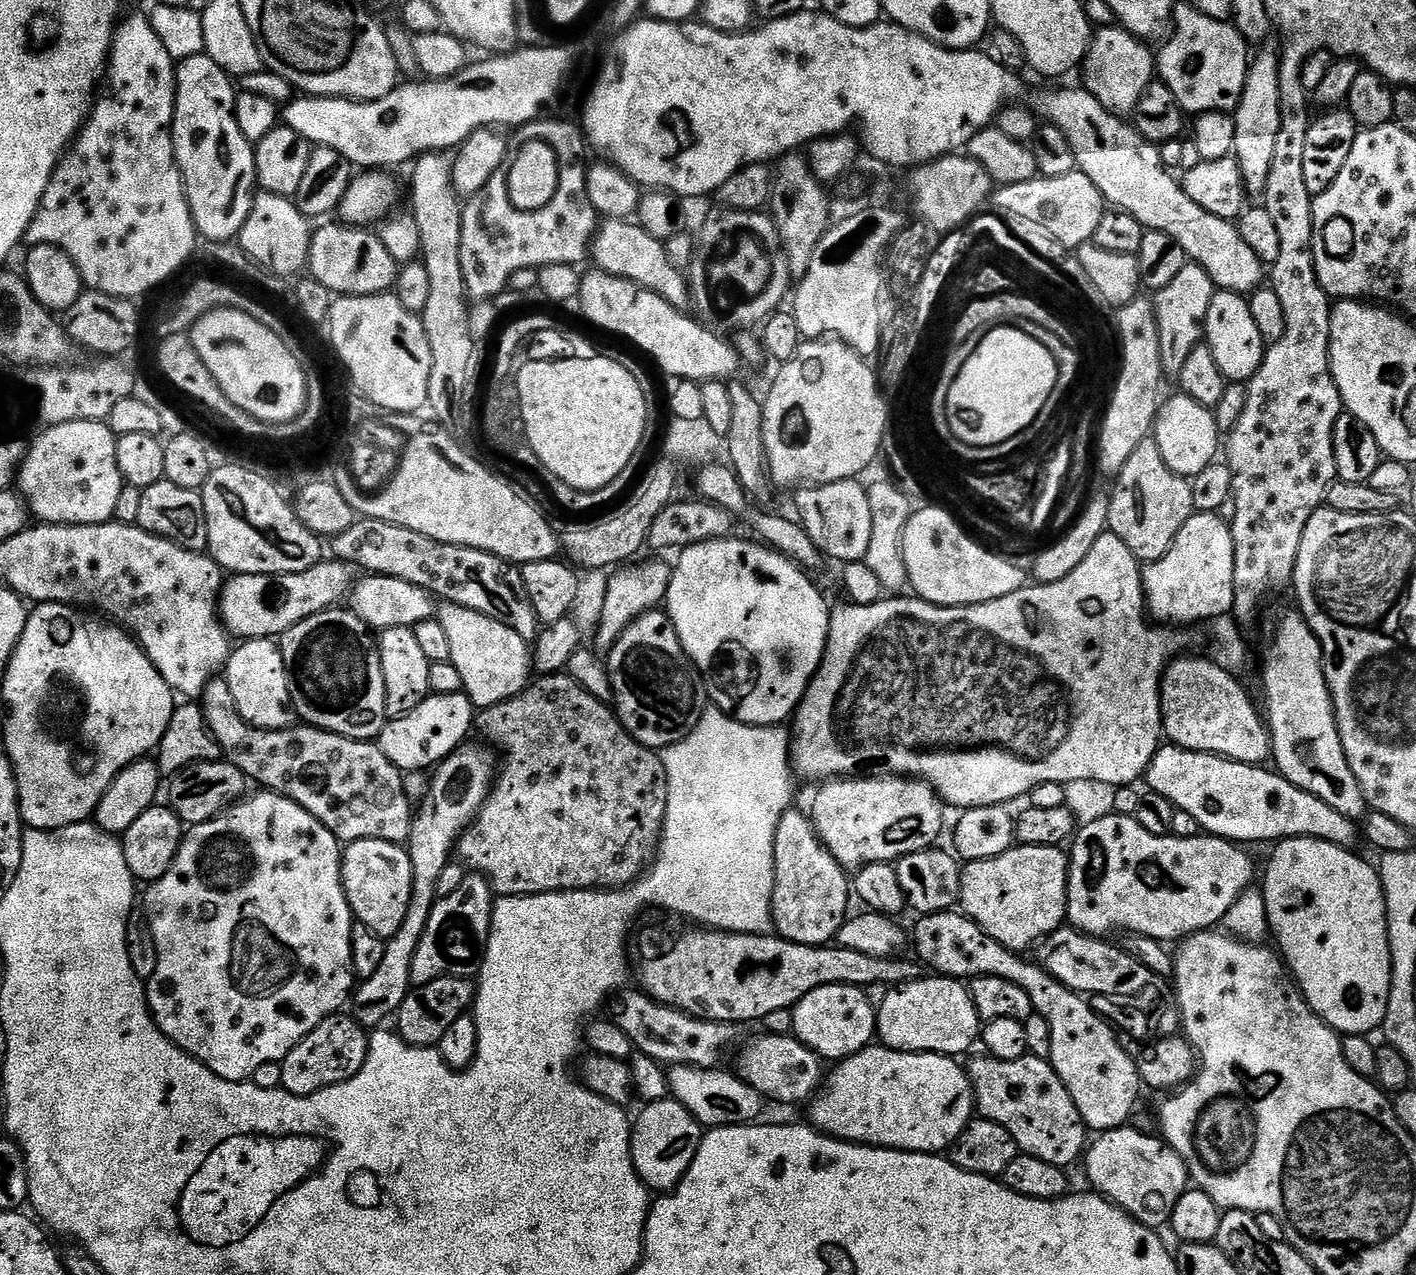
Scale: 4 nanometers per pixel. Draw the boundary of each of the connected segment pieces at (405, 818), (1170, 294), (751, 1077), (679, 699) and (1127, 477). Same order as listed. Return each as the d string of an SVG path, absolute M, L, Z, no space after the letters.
M213 678L204 685L202 695L199 697L198 703L204 711L204 721L208 724L208 733L214 737L217 746L220 748L223 759L229 764L238 766L238 770L242 770L242 774L249 781L252 780L261 789L269 792L277 792L279 796L290 798L294 802L298 802L298 806L302 806L302 810L306 810L310 814L314 814L314 818L318 818L318 822L322 822L322 826L326 826L326 830L330 830L330 834L334 834L336 839L349 845L355 840L385 840L391 844L403 845L407 841L408 833L412 831L412 821L414 819L414 808L410 803L410 797L407 788L404 787L404 776L399 768L394 766L394 762L390 762L390 758L386 758L386 754L382 754L379 743L369 742L367 740L351 740L345 736L339 736L333 732L327 732L321 728L313 728L311 726L293 726L291 728L281 728L280 730L266 730L265 728L255 728L253 724L247 724L241 716L236 713L234 706L234 698L230 698L230 690L228 683L223 678Z
M1188 262L1182 270L1178 270L1170 286L1155 293L1154 313L1160 347L1160 366L1165 377L1179 377L1186 358L1190 358L1190 350L1194 350L1196 345L1201 343L1204 315L1212 301L1213 291L1212 279L1206 272L1199 264Z
M765 1034L750 1041L748 1049L741 1054L734 1068L740 1079L759 1092L765 1101L777 1100L780 1104L803 1105L811 1101L826 1076L826 1068L820 1057L815 1056L802 1041L791 1034Z
M653 610L642 614L618 638L606 656L608 669L608 683L612 686L611 703L620 720L620 725L631 734L638 743L645 744L653 750L669 748L680 740L685 740L694 730L700 720L702 703L702 688L698 683L697 673L694 671L692 661L688 659L676 628L672 624L667 611Z
M1149 438L1134 449L1134 454L1130 454L1113 484L1116 485L1108 496L1107 531L1122 538L1126 550L1130 550L1137 561L1161 560L1166 550L1170 550L1174 538L1178 538L1178 530L1182 530L1194 515L1191 483L1169 470L1166 462L1162 462L1155 440Z

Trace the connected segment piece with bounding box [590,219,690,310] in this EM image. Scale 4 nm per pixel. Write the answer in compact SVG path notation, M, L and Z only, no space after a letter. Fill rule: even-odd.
M605 219L592 237L590 260L596 263L593 265L599 271L634 282L640 288L664 297L664 301L673 304L675 308L684 310L687 309L687 305L689 307L690 299L685 273L675 268L673 264L669 264L665 245L650 234L646 234L646 230L640 227L639 223Z

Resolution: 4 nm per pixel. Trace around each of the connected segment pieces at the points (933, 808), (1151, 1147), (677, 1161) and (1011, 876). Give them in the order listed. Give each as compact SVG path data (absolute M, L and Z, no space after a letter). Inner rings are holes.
M832 778L821 783L810 807L818 838L844 869L890 864L937 843L946 808L927 784L915 778L860 779Z
M1125 1126L1115 1128L1109 1132L1099 1133L1095 1137L1096 1141L1089 1143L1086 1148L1086 1155L1083 1157L1082 1165L1088 1171L1088 1180L1093 1184L1099 1195L1112 1204L1116 1204L1133 1216L1140 1224L1147 1228L1160 1230L1171 1221L1172 1211L1178 1202L1178 1198L1183 1192L1189 1191L1190 1181L1188 1179L1188 1167L1184 1165L1184 1159L1178 1155L1172 1148L1164 1143L1159 1135L1146 1135L1141 1129L1135 1126Z
M654 1100L643 1105L632 1125L632 1161L649 1190L664 1194L676 1187L698 1154L702 1125L677 1100Z
M1013 846L989 860L970 860L960 874L959 907L990 938L1020 954L1056 932L1068 914L1068 861L1063 847Z

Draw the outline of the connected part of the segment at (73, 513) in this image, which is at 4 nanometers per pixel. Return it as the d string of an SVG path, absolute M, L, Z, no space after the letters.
M103 420L64 422L37 436L14 481L29 513L45 524L109 523L125 486L118 470L117 439Z

